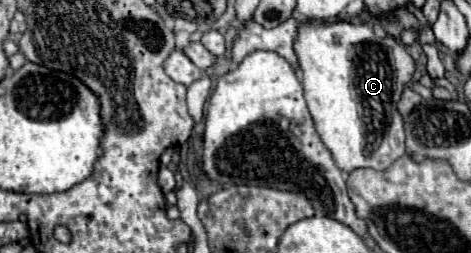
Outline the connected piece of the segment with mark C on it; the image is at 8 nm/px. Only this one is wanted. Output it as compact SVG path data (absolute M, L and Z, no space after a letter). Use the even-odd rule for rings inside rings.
M303 22L295 40L295 52L305 86L305 100L313 116L315 128L323 144L333 154L335 164L347 174L357 168L387 170L395 160L405 154L405 124L401 114L397 112L397 102L405 84L413 76L415 64L405 46L391 36L385 36L383 40L373 38L375 34L367 24Z

